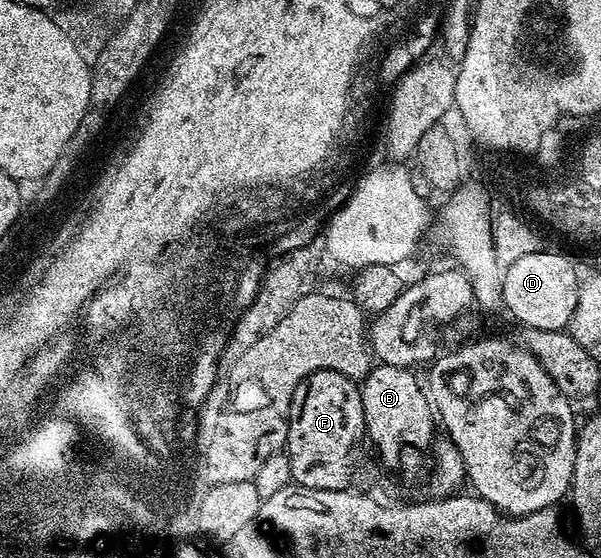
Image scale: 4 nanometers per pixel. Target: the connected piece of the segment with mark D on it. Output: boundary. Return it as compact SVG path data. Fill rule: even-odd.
M539 250L524 254L524 258L505 265L502 272L502 308L510 311L523 324L523 329L561 332L575 310L579 283L580 275L564 253Z

